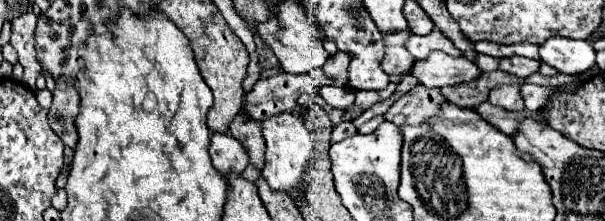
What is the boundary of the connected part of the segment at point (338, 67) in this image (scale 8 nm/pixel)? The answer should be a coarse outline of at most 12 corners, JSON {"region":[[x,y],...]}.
{"region":[[336,51],[324,63],[324,73],[334,75],[334,85],[348,81],[348,55]]}

